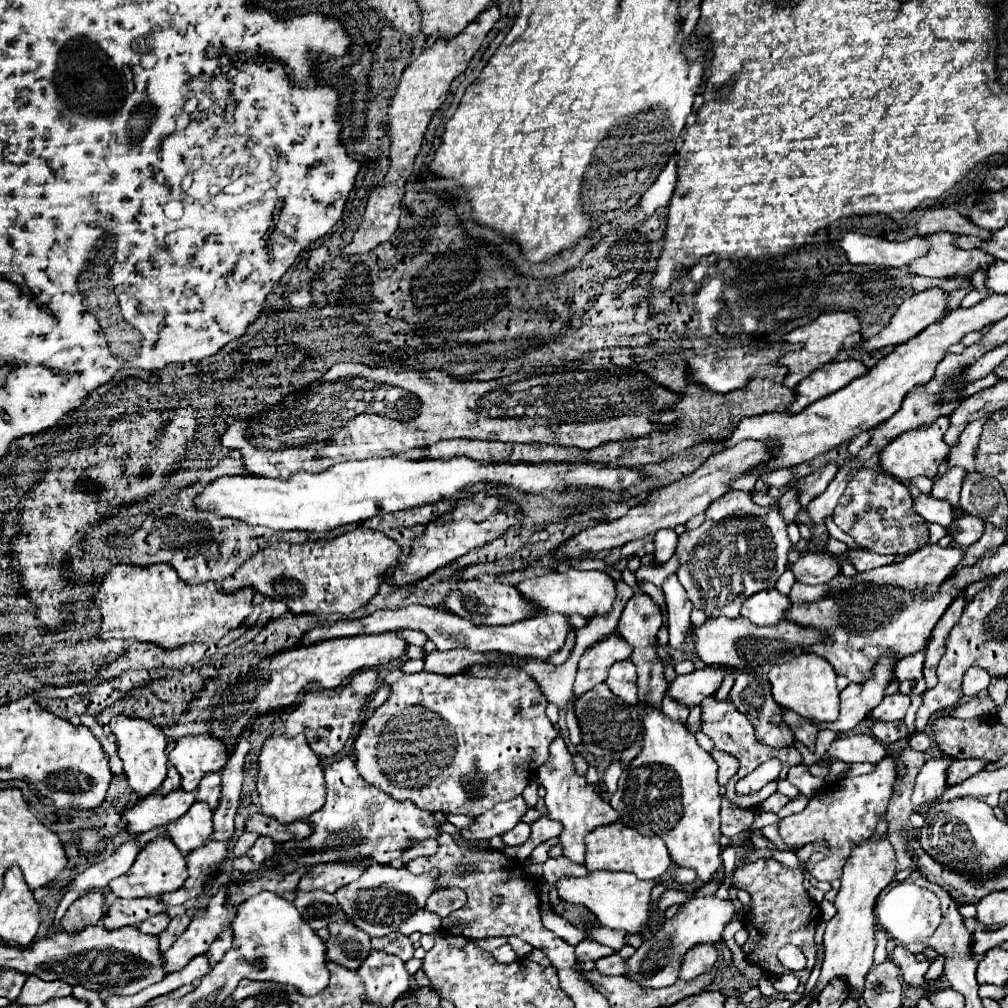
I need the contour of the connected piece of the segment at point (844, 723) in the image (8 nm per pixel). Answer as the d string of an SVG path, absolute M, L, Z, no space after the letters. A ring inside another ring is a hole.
M884 656L880 664L874 668L874 678L866 680L862 684L848 684L840 692L840 716L836 722L814 722L820 730L828 728L832 732L848 732L856 728L866 714L880 704L884 698L884 688L894 676L894 660L890 656Z

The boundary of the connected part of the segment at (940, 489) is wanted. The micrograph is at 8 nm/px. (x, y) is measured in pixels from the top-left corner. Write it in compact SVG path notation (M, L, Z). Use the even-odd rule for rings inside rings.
M948 468L944 476L934 476L932 478L932 496L934 498L942 498L950 504L956 504L960 498L960 488L962 488L962 480L964 480L964 472L960 468Z

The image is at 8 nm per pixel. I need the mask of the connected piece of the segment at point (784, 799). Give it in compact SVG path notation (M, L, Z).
M774 792L770 798L766 798L762 804L760 804L760 810L764 810L764 812L778 812L782 806L786 806L788 804L788 796L782 796L782 794L778 794L778 792Z

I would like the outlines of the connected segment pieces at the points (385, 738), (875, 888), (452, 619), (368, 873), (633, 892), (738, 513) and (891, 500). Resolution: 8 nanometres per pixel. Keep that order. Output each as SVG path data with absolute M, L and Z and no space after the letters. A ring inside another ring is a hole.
M500 666L496 678L480 678L468 672L454 676L432 672L402 676L390 686L388 700L360 728L360 734L354 740L354 752L358 758L356 768L366 782L396 800L412 800L418 808L428 812L442 810L444 814L466 814L476 818L498 802L520 796L536 770L548 760L548 748L556 740L558 730L546 718L546 704L548 700L538 684L530 674L516 666ZM472 770L480 770L484 776L480 798L466 796L462 786L462 776Z
M886 836L878 840L864 840L856 844L850 852L850 858L842 870L842 886L834 900L836 916L828 922L824 932L824 950L826 958L822 962L822 974L814 992L818 994L834 976L846 978L850 984L850 994L860 998L864 990L864 978L872 968L872 954L876 948L876 922L874 922L874 904L878 894L894 880L896 874L896 852Z
M408 604L394 610L376 610L370 616L362 616L358 620L340 620L334 622L328 628L314 628L310 630L300 644L314 644L330 638L346 638L346 636L362 636L362 634L378 634L378 632L396 632L402 628L420 630L436 644L438 650L454 650L454 648L468 648L472 652L500 652L500 654L516 654L516 656L532 656L546 660L550 654L558 652L566 636L570 632L570 624L566 622L564 614L540 614L534 618L528 618L524 622L516 622L512 626L476 626L464 618L458 618L456 614L450 614L442 608L428 608L422 604Z
M372 862L356 882L342 886L340 890L336 890L334 896L340 904L340 908L344 910L346 918L356 928L364 930L370 936L386 936L390 932L400 932L404 936L410 936L412 932L442 934L440 916L424 910L428 896L434 892L436 878L438 878L436 870L416 876L406 868L380 866L380 864Z
M600 870L588 872L588 876L584 878L560 878L556 882L556 892L564 902L586 906L608 928L640 932L640 928L652 918L650 892L654 886L656 886L654 880L638 880L634 874L628 872Z
M732 492L720 498L720 502L708 506L706 510L706 520L696 528L696 530L686 530L678 538L678 556L690 556L688 560L680 562L678 570L678 580L686 588L692 604L696 608L702 608L706 616L728 616L728 618L738 618L740 616L740 606L756 594L758 590L774 588L776 580L780 574L786 570L788 560L786 554L792 548L788 534L786 534L786 522L780 514L778 504L774 506L756 506L752 502L752 496L748 492Z
M860 468L848 482L844 494L834 508L836 526L850 534L860 548L876 554L908 556L920 550L928 540L930 532L926 522L912 510L910 490L886 472Z

